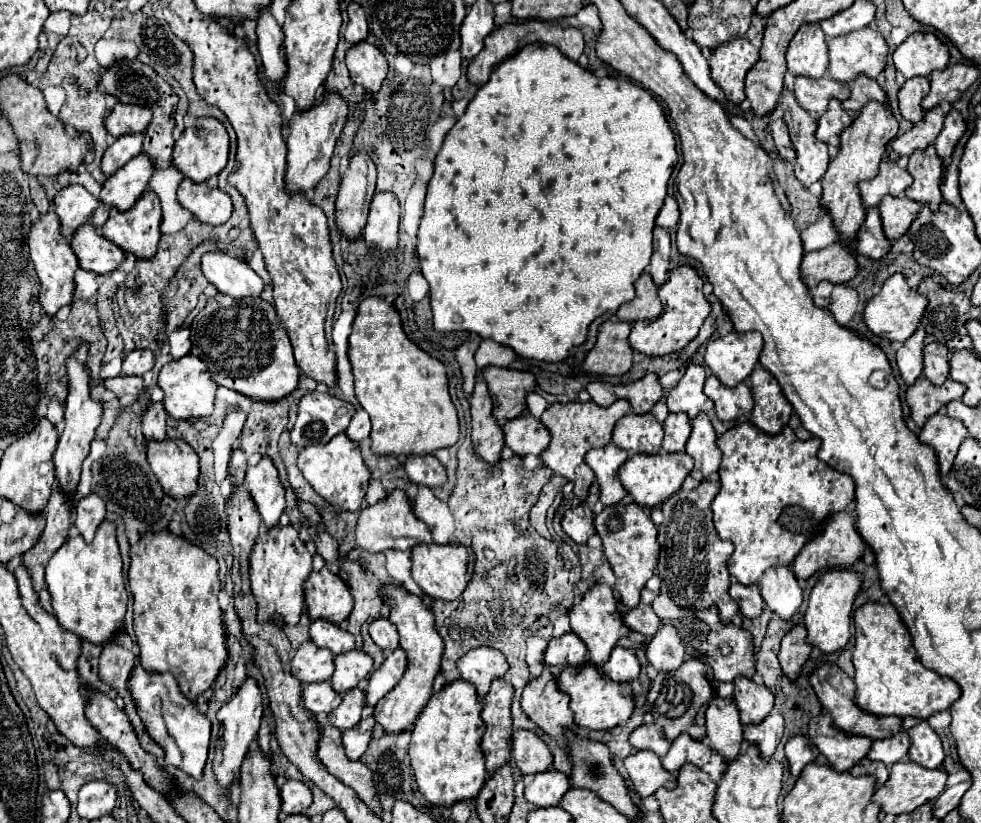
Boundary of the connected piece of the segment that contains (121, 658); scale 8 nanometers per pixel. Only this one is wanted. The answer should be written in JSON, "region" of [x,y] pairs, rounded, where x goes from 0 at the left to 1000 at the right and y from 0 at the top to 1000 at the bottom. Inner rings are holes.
{"region":[[[122,768],[118,773],[118,778],[114,778],[114,783],[108,783],[104,787],[104,797],[102,797],[102,826],[108,829],[110,834],[114,834],[120,841],[120,846],[126,851],[126,865],[133,872],[145,909],[149,914],[161,919],[161,923],[163,923],[163,921],[167,921],[167,911],[147,887],[147,880],[145,880],[143,870],[139,868],[137,851],[135,851],[135,846],[130,841],[130,824],[133,824],[135,812],[139,809],[137,802],[139,802],[139,797],[135,792],[135,775],[128,768]]]}

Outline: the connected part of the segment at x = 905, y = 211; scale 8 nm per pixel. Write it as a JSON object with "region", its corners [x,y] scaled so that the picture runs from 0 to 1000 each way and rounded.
{"region":[[[901,238],[895,253],[897,253],[897,265],[899,265],[899,277],[905,292],[915,292],[917,287],[922,287],[938,258],[938,248],[930,245],[924,238],[917,238],[917,241]]]}

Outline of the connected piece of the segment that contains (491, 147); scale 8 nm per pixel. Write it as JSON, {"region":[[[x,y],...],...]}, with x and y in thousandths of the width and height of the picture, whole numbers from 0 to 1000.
{"region":[[[538,53],[538,58],[532,58],[526,68],[514,73],[514,78],[502,87],[497,102],[489,104],[475,136],[455,163],[442,194],[442,211],[436,221],[424,309],[428,313],[428,330],[438,343],[442,399],[446,403],[475,401],[489,411],[499,411],[538,437],[575,437],[575,430],[581,428],[581,423],[595,418],[603,389],[616,379],[628,379],[634,369],[646,362],[646,343],[663,318],[667,267],[675,253],[679,224],[689,199],[689,168],[679,141],[671,124],[650,102],[634,95],[608,95],[559,53]]]}

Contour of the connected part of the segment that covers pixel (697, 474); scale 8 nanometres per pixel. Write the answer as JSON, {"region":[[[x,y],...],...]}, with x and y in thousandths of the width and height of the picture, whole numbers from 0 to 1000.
{"region":[[[718,501],[705,510],[705,527],[699,539],[699,552],[707,557],[705,581],[712,586],[724,581],[724,576],[734,569],[736,549],[730,542],[730,525]]]}

